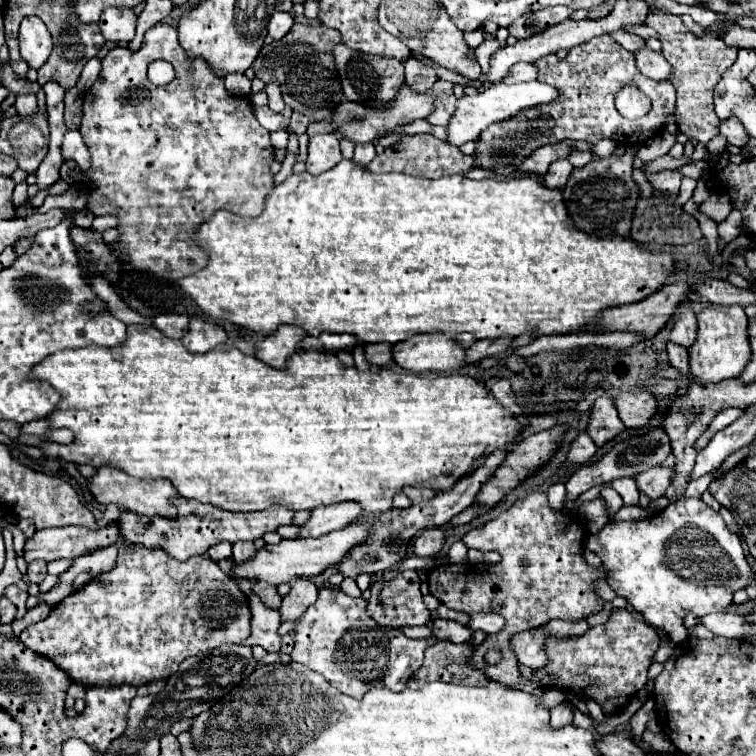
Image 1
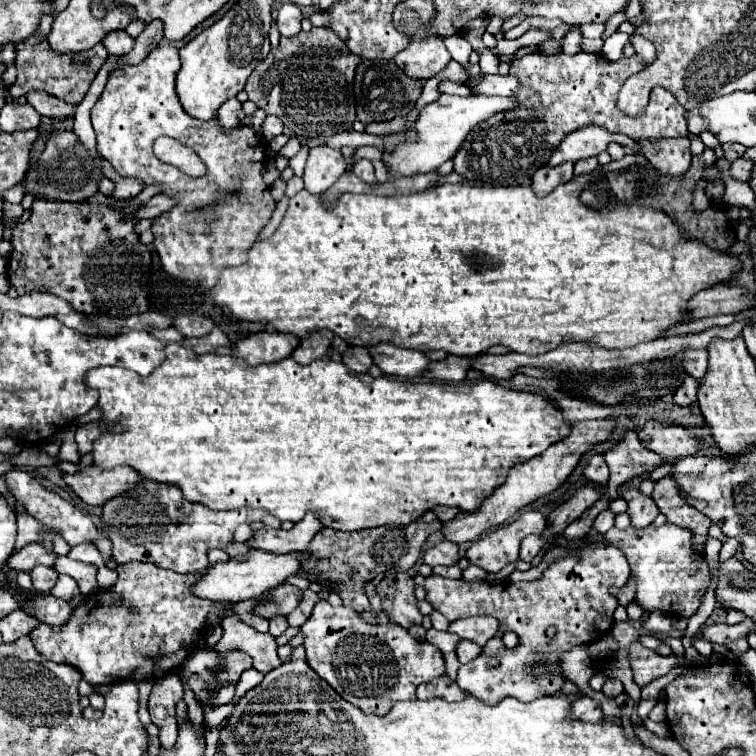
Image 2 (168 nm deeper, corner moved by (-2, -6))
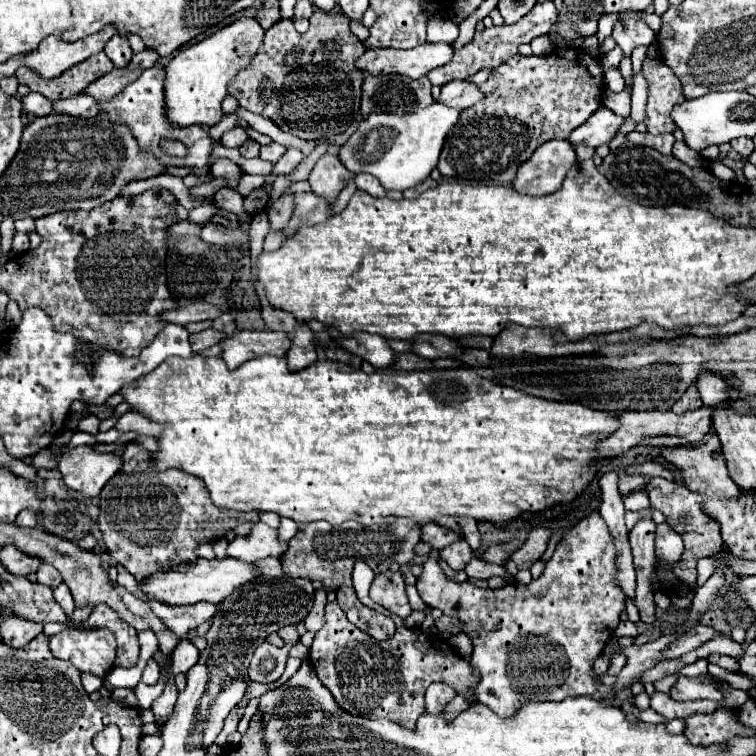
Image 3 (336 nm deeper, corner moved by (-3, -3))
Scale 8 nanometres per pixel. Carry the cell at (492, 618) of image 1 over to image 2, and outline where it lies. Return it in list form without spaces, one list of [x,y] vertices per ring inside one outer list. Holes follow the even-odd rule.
[[[467,617],[449,625],[451,633],[457,633],[461,639],[469,639],[481,647],[497,633],[497,629],[499,621],[495,617]]]

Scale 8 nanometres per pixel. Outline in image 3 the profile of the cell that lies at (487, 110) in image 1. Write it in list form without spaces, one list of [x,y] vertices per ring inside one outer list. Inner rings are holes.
[[[440,102],[412,114],[368,114],[358,130],[338,150],[340,162],[352,174],[372,174],[386,190],[406,190],[420,184],[438,164],[442,142],[460,116],[460,110]]]

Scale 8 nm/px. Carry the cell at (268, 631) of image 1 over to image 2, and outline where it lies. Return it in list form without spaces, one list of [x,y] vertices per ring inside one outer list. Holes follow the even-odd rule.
[[[229,615],[221,619],[223,637],[215,646],[206,646],[207,650],[220,653],[227,651],[243,651],[253,657],[253,667],[261,673],[269,673],[271,669],[281,665],[277,655],[277,643],[269,633],[257,633],[253,627],[245,625],[239,615]]]

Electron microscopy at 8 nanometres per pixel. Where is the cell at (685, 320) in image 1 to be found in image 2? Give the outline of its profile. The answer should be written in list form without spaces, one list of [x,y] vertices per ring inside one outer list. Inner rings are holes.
[[[687,349],[681,357],[681,363],[689,375],[701,379],[707,371],[707,349]]]

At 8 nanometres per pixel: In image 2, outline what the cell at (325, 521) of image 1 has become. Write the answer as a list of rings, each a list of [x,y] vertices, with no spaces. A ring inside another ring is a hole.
[[[305,515],[303,521],[295,523],[293,529],[271,529],[271,527],[257,527],[255,535],[249,539],[253,549],[269,551],[269,553],[289,553],[289,551],[305,551],[311,539],[323,529],[323,523],[315,519],[315,515]]]

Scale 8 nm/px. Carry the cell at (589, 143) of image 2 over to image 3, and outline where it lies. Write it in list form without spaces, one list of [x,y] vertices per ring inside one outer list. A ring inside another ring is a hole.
[[[600,106],[580,128],[576,128],[572,134],[570,134],[570,142],[576,146],[576,144],[588,144],[592,148],[600,146],[600,144],[608,144],[618,128],[622,126],[624,118],[614,114],[612,110],[608,110],[606,106]]]

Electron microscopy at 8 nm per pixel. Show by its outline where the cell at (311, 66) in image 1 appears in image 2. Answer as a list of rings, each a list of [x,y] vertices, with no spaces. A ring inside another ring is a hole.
[[[313,27],[309,33],[299,31],[295,37],[281,39],[279,47],[273,47],[255,67],[245,83],[245,91],[259,109],[279,115],[293,135],[331,137],[353,127],[353,75],[359,61],[361,57],[353,55],[333,31]]]

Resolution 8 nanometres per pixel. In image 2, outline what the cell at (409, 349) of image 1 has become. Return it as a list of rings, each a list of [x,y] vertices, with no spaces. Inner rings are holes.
[[[379,343],[369,349],[373,355],[375,365],[387,375],[395,375],[401,379],[413,379],[427,371],[431,359],[423,351],[415,349],[401,349],[389,343]]]

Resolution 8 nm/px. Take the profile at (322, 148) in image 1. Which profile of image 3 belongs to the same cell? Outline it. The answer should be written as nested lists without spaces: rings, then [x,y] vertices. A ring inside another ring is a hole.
[[[324,154],[316,162],[308,178],[312,192],[316,196],[322,196],[328,204],[334,204],[334,200],[350,184],[350,180],[352,180],[350,172],[342,166],[338,156],[332,156],[332,154]]]

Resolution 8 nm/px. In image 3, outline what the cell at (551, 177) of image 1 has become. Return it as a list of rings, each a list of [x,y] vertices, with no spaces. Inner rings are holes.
[[[550,140],[536,148],[532,158],[528,158],[528,164],[520,166],[520,172],[510,186],[520,194],[530,196],[552,194],[562,186],[562,180],[574,162],[576,152],[568,140]]]

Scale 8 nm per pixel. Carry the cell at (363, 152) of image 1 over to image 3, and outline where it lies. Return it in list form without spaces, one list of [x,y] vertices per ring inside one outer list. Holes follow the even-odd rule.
[[[356,174],[354,176],[354,184],[356,184],[356,188],[368,192],[374,198],[384,198],[386,196],[386,190],[378,182],[378,178],[372,178],[370,174]]]

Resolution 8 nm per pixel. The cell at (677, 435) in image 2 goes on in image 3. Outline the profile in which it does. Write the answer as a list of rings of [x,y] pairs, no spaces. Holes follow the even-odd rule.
[[[710,434],[708,444],[702,444],[702,446],[696,446],[696,448],[666,448],[662,452],[662,456],[670,464],[676,464],[680,468],[680,472],[684,472],[684,484],[692,492],[702,492],[706,496],[724,496],[724,498],[740,496],[740,488],[728,476],[726,460],[724,460],[720,440],[718,440],[716,434]]]

